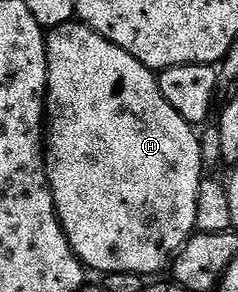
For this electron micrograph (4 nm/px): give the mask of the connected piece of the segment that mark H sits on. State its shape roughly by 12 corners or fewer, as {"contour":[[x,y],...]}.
{"contour":[[79,20],[47,31],[46,165],[89,271],[197,233],[197,131]]}

